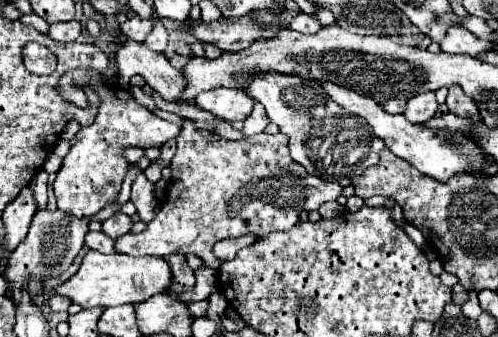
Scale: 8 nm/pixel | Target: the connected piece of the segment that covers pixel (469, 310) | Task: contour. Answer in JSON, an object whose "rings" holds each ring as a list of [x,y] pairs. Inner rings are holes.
{"rings":[[[469,289],[469,303],[465,303],[463,305],[463,313],[469,317],[469,319],[477,319],[479,315],[481,315],[481,305],[479,305],[479,301],[477,301],[477,291],[475,289]]]}

